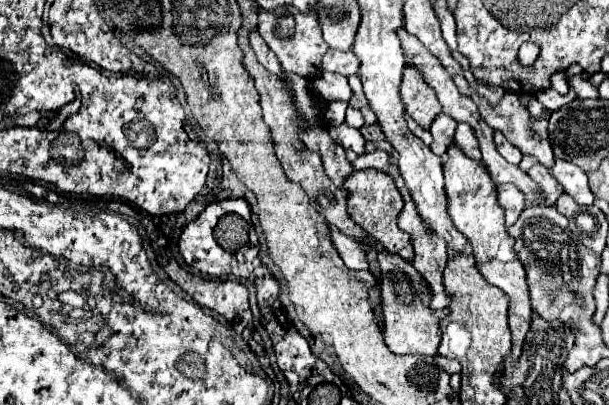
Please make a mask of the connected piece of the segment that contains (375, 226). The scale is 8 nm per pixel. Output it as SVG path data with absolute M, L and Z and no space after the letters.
M361 170L361 172L353 172L353 176L345 180L345 188L351 192L347 204L349 204L349 216L353 218L353 222L361 226L377 242L381 242L385 250L389 250L391 254L399 254L407 262L413 262L415 252L413 252L411 236L397 226L397 216L403 210L403 198L395 188L393 178L379 170Z

